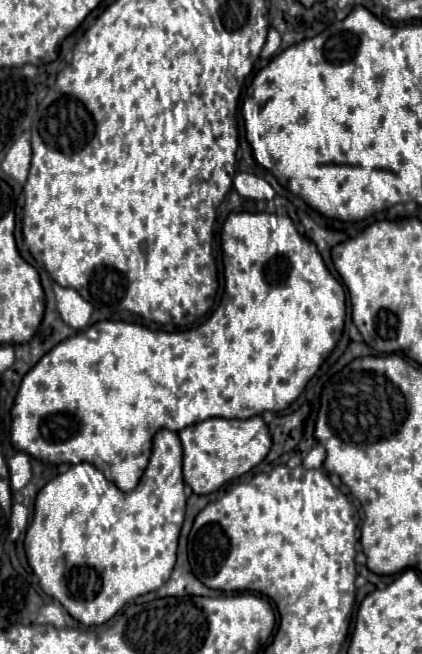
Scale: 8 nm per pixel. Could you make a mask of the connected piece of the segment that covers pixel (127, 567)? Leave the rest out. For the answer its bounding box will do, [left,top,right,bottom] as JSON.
[24,430,186,626]

